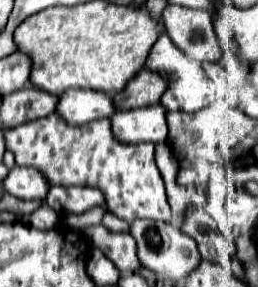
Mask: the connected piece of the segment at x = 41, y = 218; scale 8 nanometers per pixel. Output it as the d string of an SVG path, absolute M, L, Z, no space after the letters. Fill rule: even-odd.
M42 205L40 209L36 209L34 213L30 213L28 217L24 217L24 223L26 225L32 225L34 229L54 229L56 223L58 223L58 215L48 207L48 205Z

